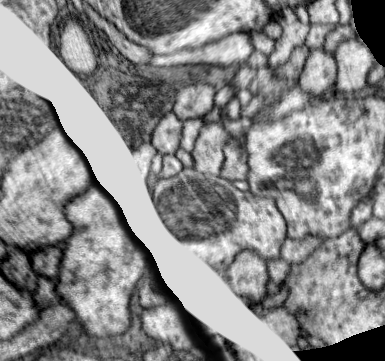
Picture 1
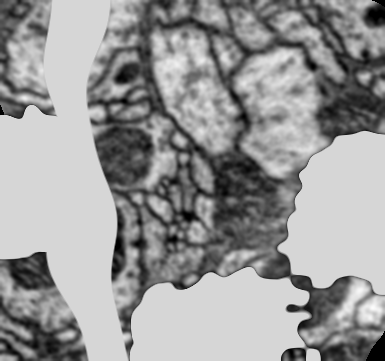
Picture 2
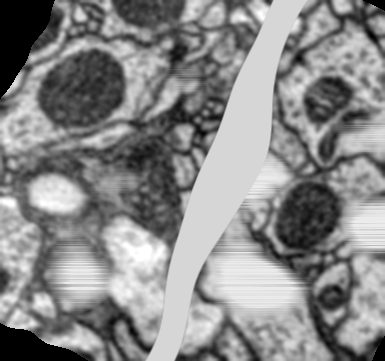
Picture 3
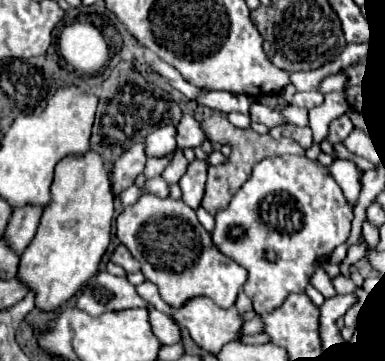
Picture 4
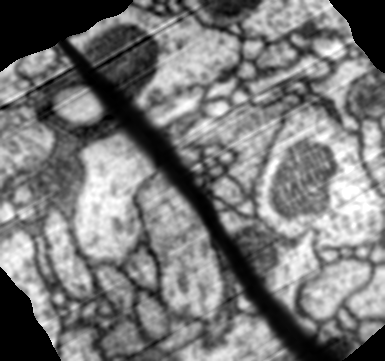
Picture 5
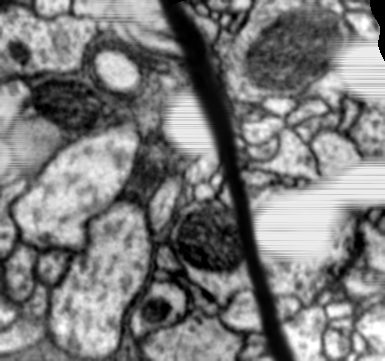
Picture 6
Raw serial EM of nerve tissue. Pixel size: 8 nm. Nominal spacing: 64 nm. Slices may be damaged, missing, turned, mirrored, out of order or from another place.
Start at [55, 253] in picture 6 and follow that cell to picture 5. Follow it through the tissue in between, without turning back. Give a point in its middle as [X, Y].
[142, 268]

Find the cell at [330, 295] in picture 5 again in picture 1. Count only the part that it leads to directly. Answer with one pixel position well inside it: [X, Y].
[247, 274]

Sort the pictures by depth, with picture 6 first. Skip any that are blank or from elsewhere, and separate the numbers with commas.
6, 1, 3, 4, 2, 5

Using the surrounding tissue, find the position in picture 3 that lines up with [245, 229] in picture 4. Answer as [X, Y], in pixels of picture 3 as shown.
[329, 138]

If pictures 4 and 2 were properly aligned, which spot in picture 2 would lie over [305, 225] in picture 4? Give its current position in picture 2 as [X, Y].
[20, 283]

